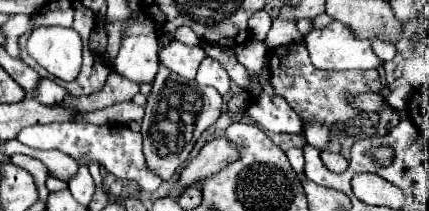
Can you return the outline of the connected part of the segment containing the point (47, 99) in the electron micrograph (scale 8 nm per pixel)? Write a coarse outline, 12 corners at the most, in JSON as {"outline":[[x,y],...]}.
{"outline":[[41,78],[29,98],[41,104],[59,104],[69,96],[53,80]]}

